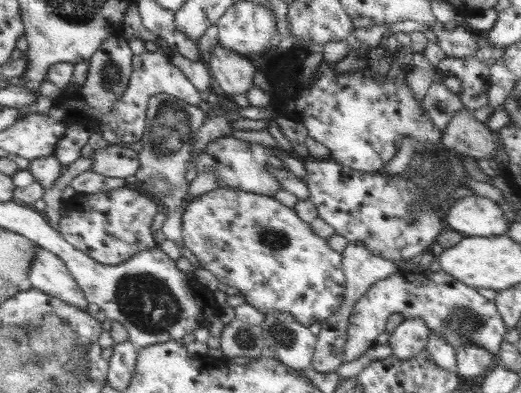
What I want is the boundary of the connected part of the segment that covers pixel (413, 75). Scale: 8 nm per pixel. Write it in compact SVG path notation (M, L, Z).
M414 53L412 63L410 63L408 71L406 71L406 85L414 95L414 101L416 101L418 109L420 109L420 117L426 117L428 121L430 121L430 117L428 117L424 105L422 105L422 99L424 99L428 87L436 81L434 71L436 69L428 63L428 59L422 53Z

